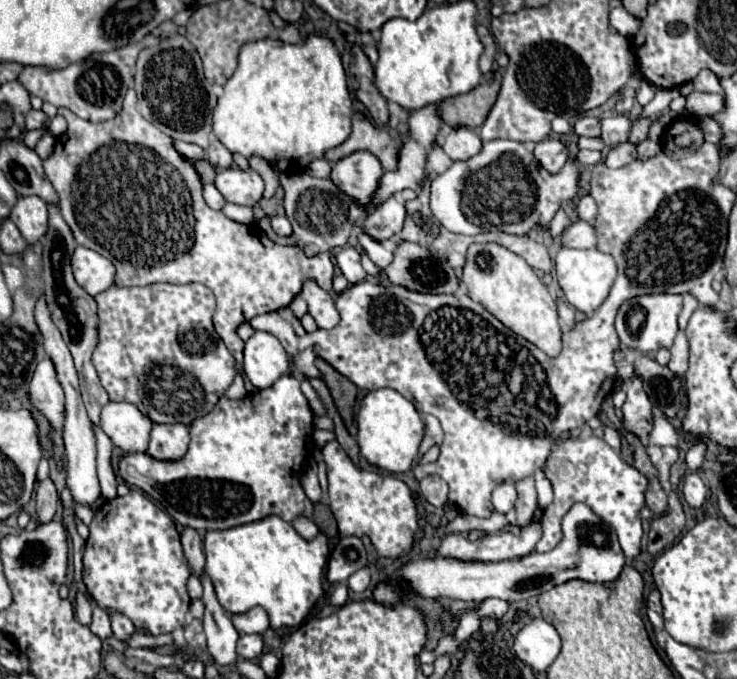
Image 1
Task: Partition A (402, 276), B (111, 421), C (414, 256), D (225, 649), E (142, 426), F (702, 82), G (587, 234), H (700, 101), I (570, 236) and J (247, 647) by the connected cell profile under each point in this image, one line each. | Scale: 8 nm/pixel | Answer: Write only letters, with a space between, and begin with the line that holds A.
A C
B E
D
F
G I
H
J

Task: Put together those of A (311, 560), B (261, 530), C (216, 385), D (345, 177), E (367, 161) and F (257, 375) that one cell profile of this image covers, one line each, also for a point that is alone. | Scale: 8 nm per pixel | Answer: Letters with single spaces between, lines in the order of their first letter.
A B
C
D E
F

